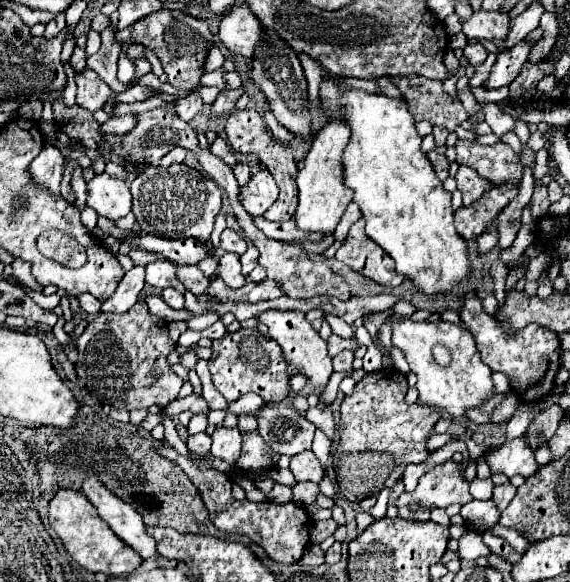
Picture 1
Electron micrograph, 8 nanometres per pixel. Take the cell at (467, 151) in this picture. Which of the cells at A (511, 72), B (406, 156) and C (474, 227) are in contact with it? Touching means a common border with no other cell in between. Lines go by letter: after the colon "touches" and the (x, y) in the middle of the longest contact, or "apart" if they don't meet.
A: apart
B: apart
C: touches (506, 185)

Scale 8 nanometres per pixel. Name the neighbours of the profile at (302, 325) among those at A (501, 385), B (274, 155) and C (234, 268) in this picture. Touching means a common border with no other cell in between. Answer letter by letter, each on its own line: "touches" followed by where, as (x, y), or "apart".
A: apart
B: apart
C: apart

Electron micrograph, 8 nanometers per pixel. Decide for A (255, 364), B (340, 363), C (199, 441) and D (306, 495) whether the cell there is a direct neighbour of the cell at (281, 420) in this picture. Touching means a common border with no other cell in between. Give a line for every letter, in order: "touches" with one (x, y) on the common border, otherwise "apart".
A: touches (275, 404)
B: apart
C: apart
D: apart

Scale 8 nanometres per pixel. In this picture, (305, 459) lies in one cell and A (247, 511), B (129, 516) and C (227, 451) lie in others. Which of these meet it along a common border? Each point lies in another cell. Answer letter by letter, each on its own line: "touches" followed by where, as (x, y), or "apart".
A: apart
B: apart
C: apart

